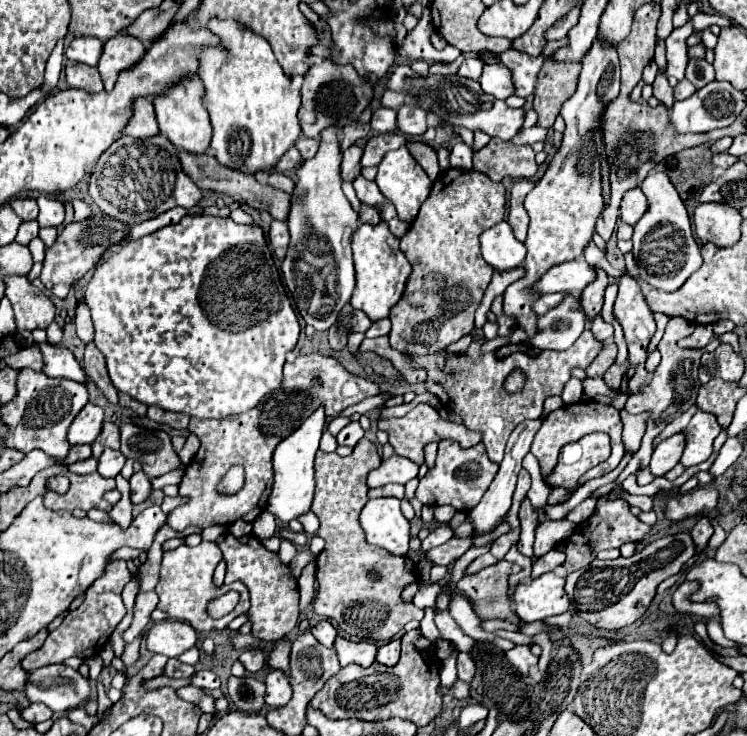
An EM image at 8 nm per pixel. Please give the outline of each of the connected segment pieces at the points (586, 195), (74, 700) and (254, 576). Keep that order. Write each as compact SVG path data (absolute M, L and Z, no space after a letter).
M594 41L592 49L582 57L582 71L578 79L578 89L572 99L562 105L562 117L566 121L566 131L562 139L562 147L552 159L544 177L536 183L536 187L528 193L524 207L530 215L526 249L526 277L524 281L516 281L504 293L504 313L516 317L518 327L526 329L528 335L536 329L536 315L530 305L536 299L536 293L528 293L528 285L546 273L552 265L572 261L582 255L584 247L590 243L596 227L596 219L604 209L604 201L600 195L600 163L598 155L604 151L604 143L600 137L600 113L604 105L618 97L620 91L620 67L616 47L606 41Z
M44 665L28 673L24 687L28 701L40 701L54 713L64 713L90 699L90 683L66 665Z
M222 533L214 541L226 561L226 579L224 583L240 581L248 587L250 593L250 609L248 609L248 621L252 624L251 634L262 641L276 641L284 635L288 635L296 623L298 623L298 583L288 575L288 569L278 561L276 553L270 553L264 549L264 545L254 535L242 535L234 537L232 533Z

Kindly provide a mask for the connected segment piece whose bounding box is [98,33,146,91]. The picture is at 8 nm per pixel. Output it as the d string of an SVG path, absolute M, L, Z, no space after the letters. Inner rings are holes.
M124 33L108 39L104 43L102 57L98 61L98 71L104 81L104 89L112 91L118 75L122 71L132 69L146 53L146 47L142 41L136 41L136 37L128 37Z

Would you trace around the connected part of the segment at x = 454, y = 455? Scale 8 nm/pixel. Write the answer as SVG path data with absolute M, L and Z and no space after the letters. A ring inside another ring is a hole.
M444 439L438 443L438 455L436 455L434 467L428 469L428 473L420 479L416 497L420 503L430 505L430 507L452 505L456 511L470 511L472 507L480 503L482 495L486 493L488 485L492 483L496 475L496 469L498 465L488 459L482 443L470 449L462 449L460 445L456 445L456 441Z

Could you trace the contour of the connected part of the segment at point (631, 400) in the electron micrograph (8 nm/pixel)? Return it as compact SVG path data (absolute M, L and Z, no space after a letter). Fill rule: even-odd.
M676 317L676 319L670 319L670 321L668 321L666 333L664 333L662 341L658 343L658 351L662 353L662 361L660 361L660 365L656 367L656 371L652 373L652 381L648 381L644 387L640 387L638 393L630 393L630 395L628 395L628 401L626 401L626 407L624 407L624 409L626 409L628 413L634 413L634 415L638 415L638 413L648 413L650 417L648 417L648 421L646 421L646 433L644 433L644 437L642 437L642 447L632 455L632 459L628 461L628 465L624 467L624 471L618 475L618 477L620 477L620 483L622 483L628 475L632 475L632 473L636 473L636 471L648 467L650 455L652 455L652 441L654 441L654 437L656 437L670 421L674 421L674 419L680 417L684 411L688 411L688 409L694 405L694 401L696 401L696 393L698 393L698 389L700 389L700 381L698 381L700 355L702 355L706 349L716 349L716 347L720 345L720 341L715 337L709 345L704 348L680 349L680 347L676 345L676 339L690 335L690 333L694 331L694 327L696 327L696 325L694 325L692 321L684 321L682 317Z

